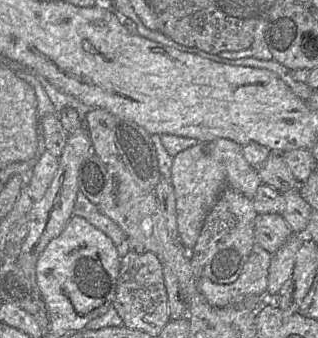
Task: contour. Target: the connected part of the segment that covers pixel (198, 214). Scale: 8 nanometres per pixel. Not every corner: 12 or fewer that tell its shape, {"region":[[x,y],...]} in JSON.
{"region":[[199,142],[173,157],[177,230],[190,252],[221,191],[262,184],[243,146]]}

